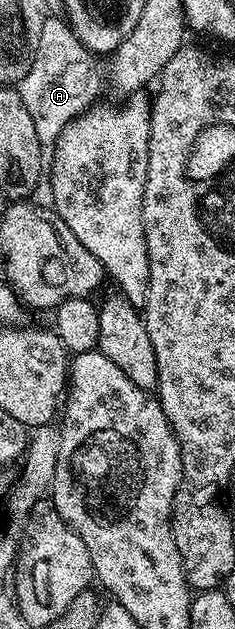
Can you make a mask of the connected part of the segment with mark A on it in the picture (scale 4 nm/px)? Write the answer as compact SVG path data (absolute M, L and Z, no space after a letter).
M49 17L45 25L41 25L35 60L17 87L21 101L25 101L25 109L29 109L29 117L33 117L37 141L44 145L54 145L57 137L61 137L61 129L92 106L100 98L103 83L105 87L105 75L99 72L100 60L95 52L81 45L66 18L58 18Z

